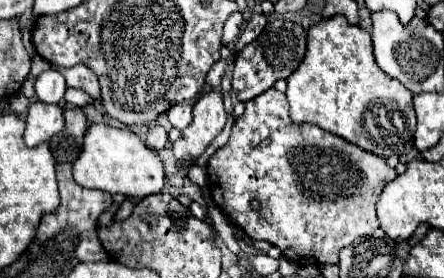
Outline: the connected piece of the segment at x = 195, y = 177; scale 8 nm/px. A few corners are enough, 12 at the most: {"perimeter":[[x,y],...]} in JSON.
{"perimeter":[[194,165],[188,179],[200,187],[208,187],[206,169]]}

